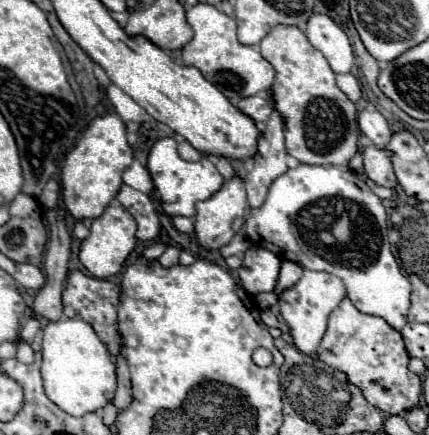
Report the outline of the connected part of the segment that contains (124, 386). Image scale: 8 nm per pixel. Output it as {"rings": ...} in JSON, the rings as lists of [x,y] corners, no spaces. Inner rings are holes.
{"rings":[[[120,354],[116,358],[116,374],[118,374],[118,390],[114,396],[114,406],[120,410],[126,410],[132,404],[132,384],[130,384],[130,372],[126,366],[126,358],[124,354]]]}

